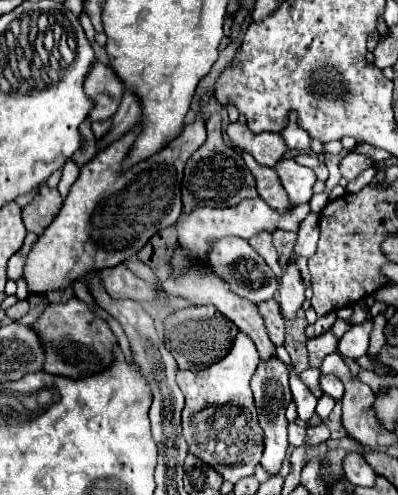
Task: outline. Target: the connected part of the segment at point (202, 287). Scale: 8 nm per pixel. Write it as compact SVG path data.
M186 274L186 276L182 276L180 280L170 280L170 278L168 278L162 286L166 288L168 294L172 294L172 296L182 296L182 298L186 298L186 300L192 302L192 304L214 304L216 310L222 312L228 320L232 320L232 322L238 326L240 332L244 332L244 334L248 334L248 336L252 338L252 342L256 344L256 350L260 352L260 358L270 358L270 356L276 354L274 344L272 344L270 338L266 336L266 328L264 328L264 324L262 324L262 316L258 316L256 304L250 304L248 300L242 300L240 296L234 296L234 294L226 288L226 284L222 284L222 280L218 280L216 276L212 276L212 274L206 274L206 276Z

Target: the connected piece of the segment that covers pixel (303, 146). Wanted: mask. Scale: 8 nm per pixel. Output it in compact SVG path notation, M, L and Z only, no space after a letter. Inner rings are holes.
M290 124L290 128L284 128L282 136L284 136L288 148L292 148L292 150L300 150L300 152L310 152L312 150L310 134L306 130L298 128L296 124Z

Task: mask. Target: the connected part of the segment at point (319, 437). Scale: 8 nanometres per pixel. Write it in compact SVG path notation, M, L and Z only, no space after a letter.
M324 424L314 426L314 428L308 428L306 440L308 440L310 444L322 444L322 442L326 442L328 438L330 438L330 430L328 430Z

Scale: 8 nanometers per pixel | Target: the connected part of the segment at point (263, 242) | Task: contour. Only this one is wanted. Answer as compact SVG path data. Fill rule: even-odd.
M260 232L258 236L250 238L248 242L250 242L250 246L264 258L264 262L272 268L272 272L274 272L276 278L280 280L280 278L282 278L282 268L280 268L280 264L278 264L278 254L274 252L274 246L272 246L272 234Z

